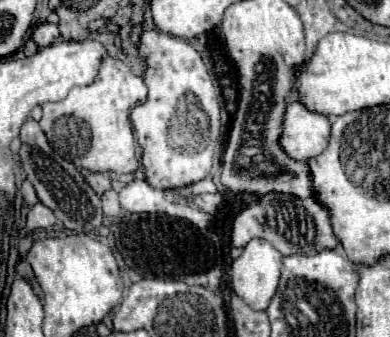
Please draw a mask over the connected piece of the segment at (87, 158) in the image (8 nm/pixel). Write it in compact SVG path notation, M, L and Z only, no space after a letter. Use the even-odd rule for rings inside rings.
M106 56L94 84L72 88L64 100L42 106L40 128L44 130L50 146L76 168L86 168L90 172L134 174L140 162L136 158L130 108L142 102L146 92L146 84L140 76L132 74L122 60Z

